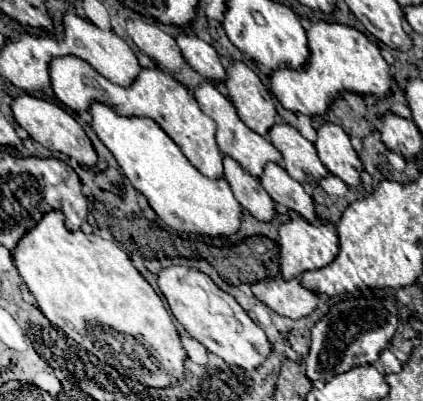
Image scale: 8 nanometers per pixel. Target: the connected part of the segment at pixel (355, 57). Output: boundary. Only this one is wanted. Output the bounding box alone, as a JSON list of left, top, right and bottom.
[270,20,392,116]

